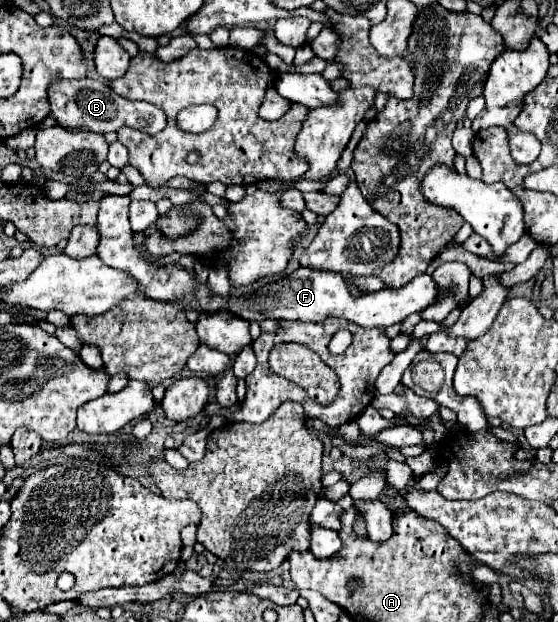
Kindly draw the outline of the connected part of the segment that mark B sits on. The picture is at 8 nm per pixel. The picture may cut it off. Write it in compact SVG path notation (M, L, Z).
M90 78L52 81L48 87L48 101L52 109L50 115L62 127L86 127L96 133L118 131L124 125L142 129L144 133L158 133L166 127L166 115L162 113L162 109L154 105L144 105L138 101L128 101L112 93L109 86Z

